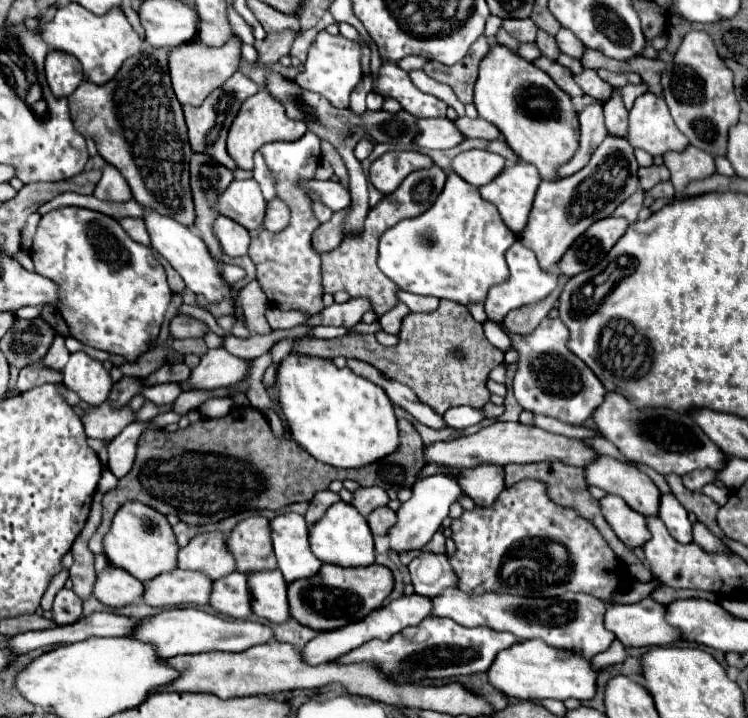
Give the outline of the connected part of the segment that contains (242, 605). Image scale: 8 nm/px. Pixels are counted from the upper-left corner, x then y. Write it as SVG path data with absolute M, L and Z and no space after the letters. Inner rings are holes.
M233 572L225 578L215 580L211 592L211 606L231 618L245 620L253 614L251 610L251 592L247 586L247 576Z

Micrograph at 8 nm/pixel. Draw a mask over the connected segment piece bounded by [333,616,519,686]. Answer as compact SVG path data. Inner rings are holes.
M427 616L421 624L403 628L389 640L377 640L377 638L369 640L367 644L339 656L333 662L339 664L371 662L379 668L379 672L387 680L391 680L397 686L403 686L403 684L419 684L423 678L453 678L453 676L485 672L491 666L495 652L509 648L515 642L519 640L507 632L497 632L483 626L465 628L447 618Z

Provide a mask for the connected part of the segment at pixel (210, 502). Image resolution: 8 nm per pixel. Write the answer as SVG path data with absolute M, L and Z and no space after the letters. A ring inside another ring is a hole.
M251 406L233 408L223 418L203 418L185 430L145 430L137 442L133 468L119 480L115 490L103 496L103 520L89 540L89 550L103 554L103 538L111 528L115 512L125 502L147 504L165 516L175 514L193 526L219 522L243 510L279 510L295 502L309 502L315 492L327 490L333 480L355 480L361 486L381 486L395 492L411 488L425 460L421 436L405 418L399 420L399 440L397 452L361 468L339 470L315 460L291 438L277 438L263 412ZM249 434L255 436L255 442L251 442Z

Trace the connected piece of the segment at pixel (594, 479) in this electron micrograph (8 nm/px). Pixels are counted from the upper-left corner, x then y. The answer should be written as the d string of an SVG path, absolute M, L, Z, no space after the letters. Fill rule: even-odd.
M597 456L583 466L589 486L597 486L609 494L621 496L633 510L643 516L653 516L659 510L661 492L651 478L639 472L635 466L619 462L611 456Z

